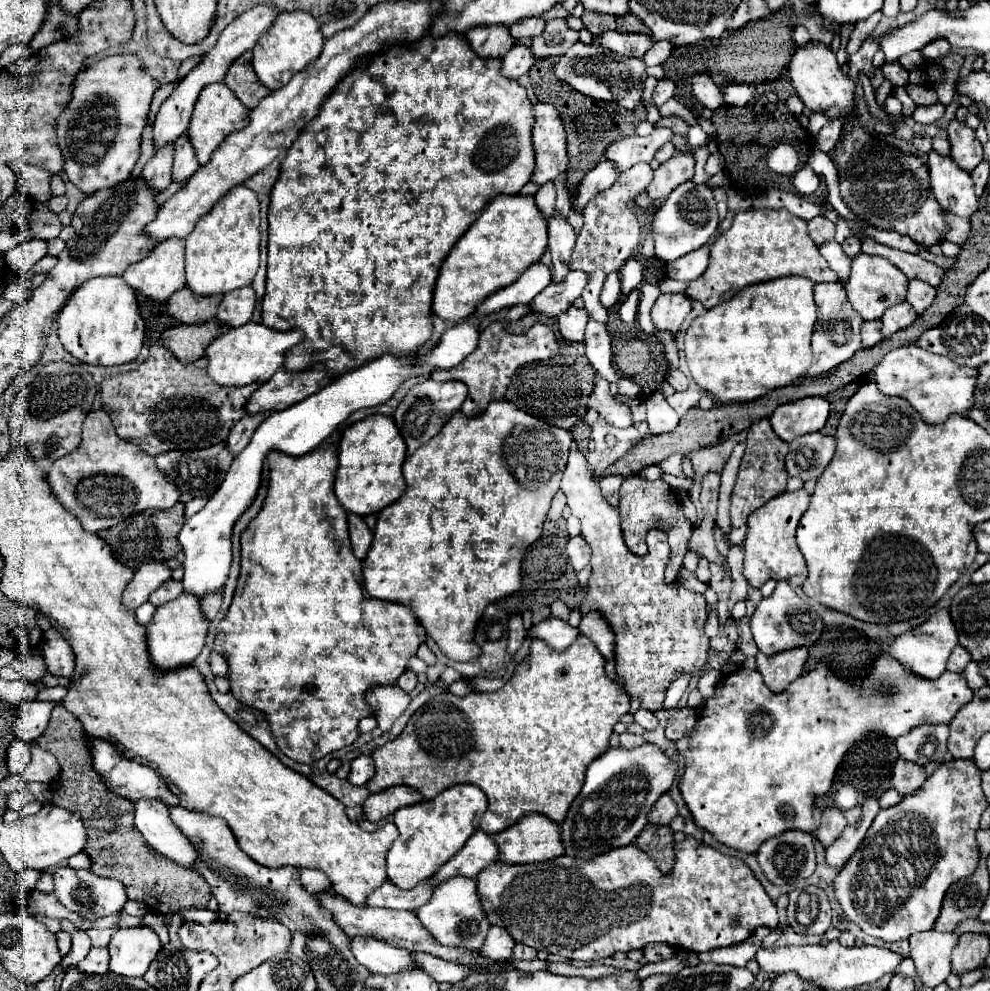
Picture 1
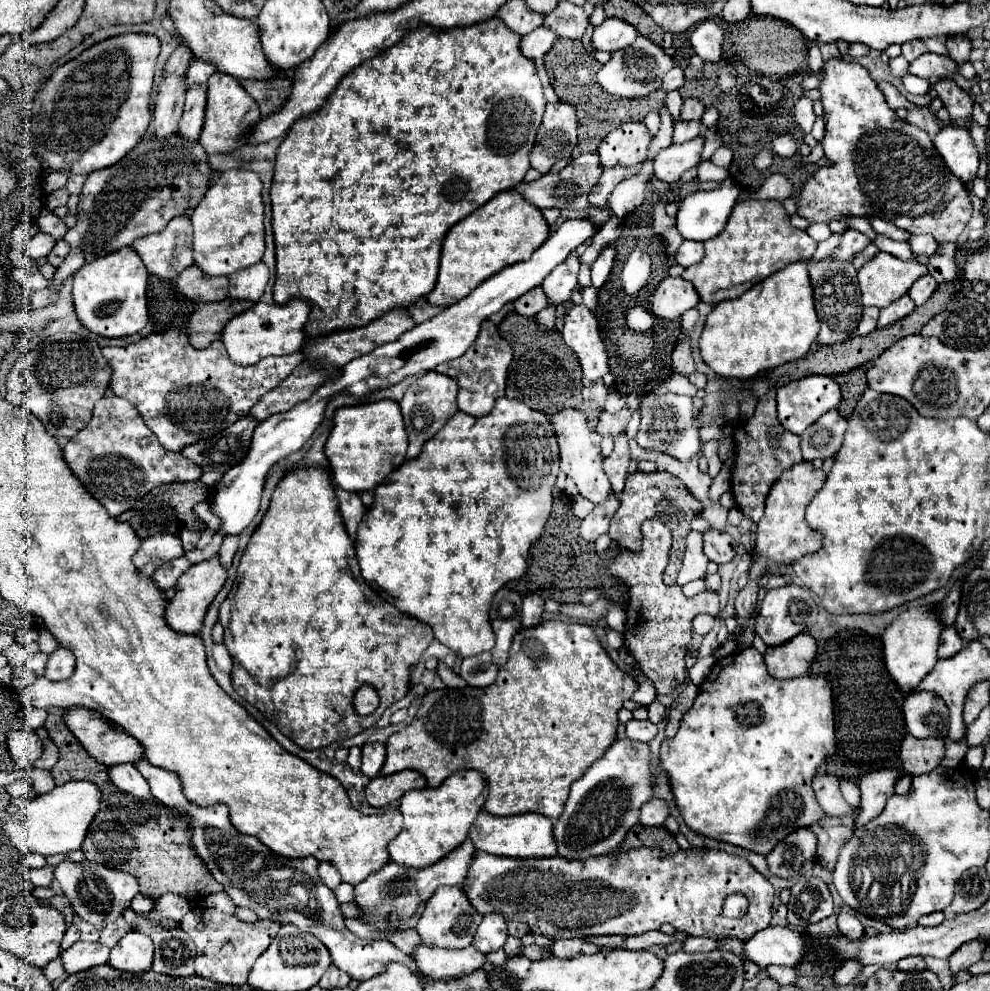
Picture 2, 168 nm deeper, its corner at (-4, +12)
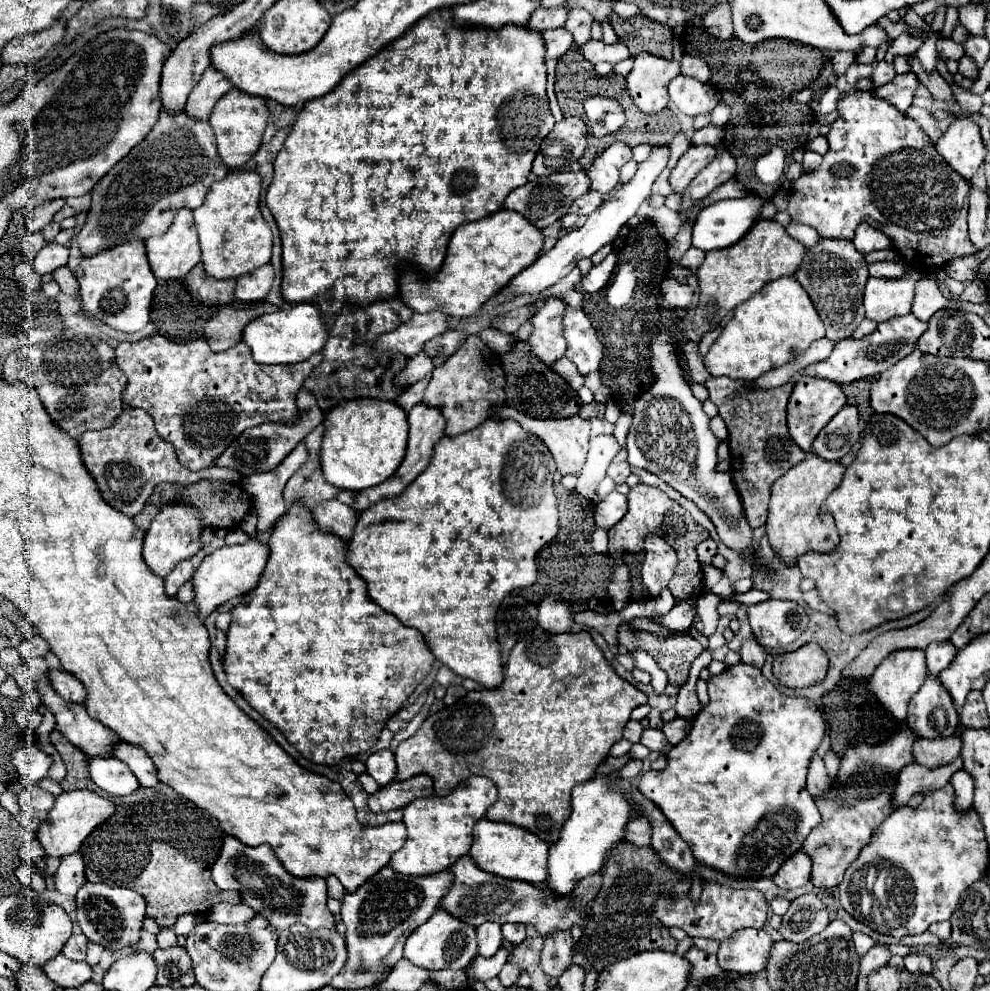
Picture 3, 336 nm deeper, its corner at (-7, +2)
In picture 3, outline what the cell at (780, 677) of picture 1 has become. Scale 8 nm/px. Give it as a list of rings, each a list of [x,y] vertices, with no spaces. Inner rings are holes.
[[[807,643],[797,651],[773,657],[773,675],[789,689],[809,687],[827,673],[827,655],[817,643]]]

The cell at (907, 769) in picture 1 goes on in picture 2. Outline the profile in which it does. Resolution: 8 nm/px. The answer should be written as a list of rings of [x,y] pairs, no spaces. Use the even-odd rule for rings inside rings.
[[[906,735],[900,745],[900,761],[906,773],[922,775],[930,773],[944,759],[944,741],[942,739],[916,739]]]

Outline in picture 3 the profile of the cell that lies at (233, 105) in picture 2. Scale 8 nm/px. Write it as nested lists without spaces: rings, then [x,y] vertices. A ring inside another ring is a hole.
[[[231,89],[229,93],[225,93],[209,119],[209,125],[215,131],[215,139],[217,139],[217,149],[219,149],[219,157],[227,167],[241,167],[245,165],[261,147],[261,137],[267,125],[267,105],[265,99],[261,97],[249,97],[249,93],[241,93],[239,89]]]

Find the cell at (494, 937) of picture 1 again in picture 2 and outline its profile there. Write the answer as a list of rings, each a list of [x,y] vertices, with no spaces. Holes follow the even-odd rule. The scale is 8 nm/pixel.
[[[490,913],[478,925],[478,931],[474,935],[474,947],[482,953],[492,953],[502,949],[506,937],[508,937],[508,931],[506,931],[504,917]]]

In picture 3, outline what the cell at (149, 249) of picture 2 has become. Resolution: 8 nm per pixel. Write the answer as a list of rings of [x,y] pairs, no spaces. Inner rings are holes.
[[[181,209],[173,219],[169,231],[161,237],[145,241],[147,259],[157,279],[181,279],[201,259],[197,229],[189,209]]]

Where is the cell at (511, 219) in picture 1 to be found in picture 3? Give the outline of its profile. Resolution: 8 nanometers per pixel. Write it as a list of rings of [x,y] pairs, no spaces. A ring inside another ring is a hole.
[[[501,209],[481,221],[465,223],[455,229],[447,247],[445,263],[435,277],[423,279],[413,269],[405,269],[401,275],[401,299],[415,313],[441,311],[455,319],[471,317],[483,301],[503,289],[519,271],[537,259],[543,241],[545,235],[541,229],[529,225],[521,213],[509,209]]]

